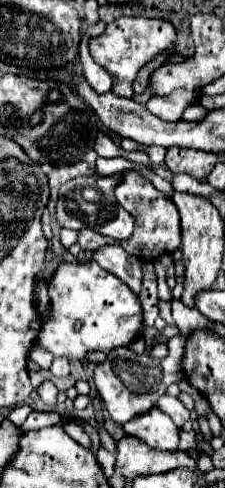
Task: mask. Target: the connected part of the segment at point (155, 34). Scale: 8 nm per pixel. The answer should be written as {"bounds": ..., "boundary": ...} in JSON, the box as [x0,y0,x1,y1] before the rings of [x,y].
{"bounds":[89,16,175,98],"boundary":[[[121,16],[117,20],[113,20],[111,24],[107,24],[105,32],[101,36],[95,36],[89,40],[89,50],[93,60],[103,66],[107,72],[113,74],[113,92],[117,96],[125,96],[131,98],[133,96],[133,80],[137,76],[137,72],[149,62],[153,60],[159,52],[163,52],[165,48],[169,48],[171,44],[175,44],[175,28],[165,22],[165,20],[153,20],[153,18],[143,18],[143,16]]]}

